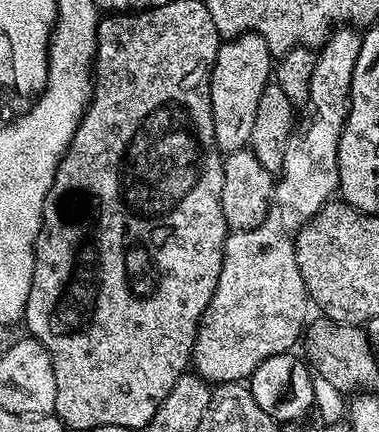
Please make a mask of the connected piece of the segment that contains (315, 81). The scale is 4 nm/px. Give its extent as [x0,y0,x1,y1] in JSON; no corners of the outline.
[192,26,362,385]

